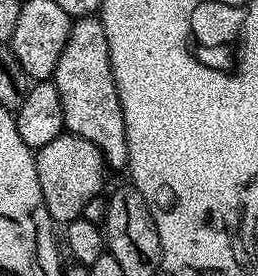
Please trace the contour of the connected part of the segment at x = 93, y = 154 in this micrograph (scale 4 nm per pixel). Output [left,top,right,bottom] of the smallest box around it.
[35,132,105,223]

